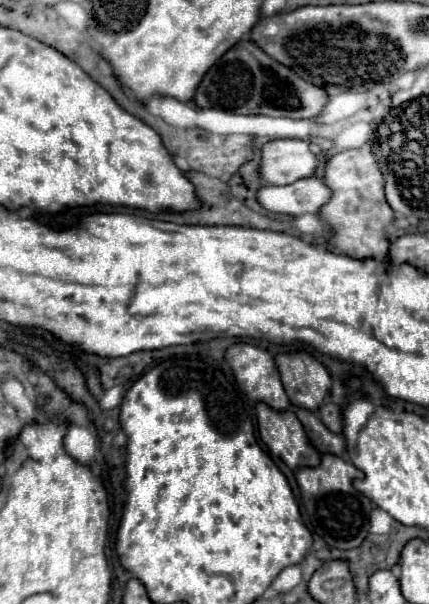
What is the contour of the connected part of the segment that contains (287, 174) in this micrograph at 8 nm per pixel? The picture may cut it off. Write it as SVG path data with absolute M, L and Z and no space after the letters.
M271 139L261 149L257 175L269 185L287 185L313 175L317 167L309 143L301 139Z

